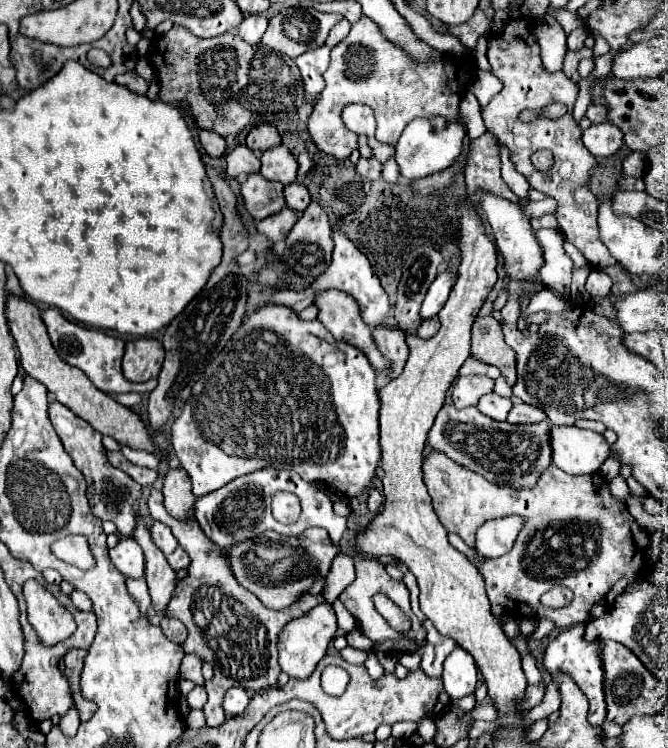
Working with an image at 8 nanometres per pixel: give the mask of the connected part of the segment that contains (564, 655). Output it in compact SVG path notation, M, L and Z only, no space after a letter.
M575 625L569 631L563 631L559 637L555 637L549 647L545 649L545 659L543 665L549 673L553 671L565 671L573 675L573 681L579 685L579 689L587 695L589 699L589 721L591 725L599 727L605 721L605 697L603 697L603 669L601 669L601 659L599 659L599 647L597 643L589 643L583 639L583 625Z

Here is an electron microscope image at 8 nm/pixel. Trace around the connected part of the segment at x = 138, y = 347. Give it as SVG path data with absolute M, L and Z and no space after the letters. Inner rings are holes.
M135 339L125 347L123 373L129 381L147 381L157 377L163 365L165 349L157 339Z

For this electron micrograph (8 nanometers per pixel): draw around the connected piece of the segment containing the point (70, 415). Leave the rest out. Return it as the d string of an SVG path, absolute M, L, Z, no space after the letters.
M51 401L49 417L51 417L51 423L53 423L57 435L63 441L65 451L71 455L75 467L85 475L87 495L89 495L93 515L97 515L103 521L107 521L107 519L113 521L117 525L117 533L123 537L129 537L135 529L135 507L133 507L131 499L139 499L141 485L135 483L131 477L127 477L127 473L123 473L121 469L115 469L113 465L109 465L109 461L105 457L105 447L99 445L101 435L87 421L77 417L73 411L69 411L59 401Z

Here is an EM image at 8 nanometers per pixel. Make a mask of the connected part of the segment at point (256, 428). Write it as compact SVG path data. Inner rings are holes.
M265 305L257 311L253 311L243 325L237 329L237 333L231 337L231 341L227 343L227 347L207 365L203 377L193 385L191 389L191 397L185 403L183 413L175 419L173 427L171 427L171 445L175 447L175 453L181 461L181 467L189 473L191 483L193 483L193 495L201 497L207 495L223 485L227 485L231 479L247 475L251 471L257 471L261 467L281 467L281 469L293 469L301 475L301 479L305 481L323 481L323 483L331 483L337 491L341 491L343 495L349 497L359 497L371 483L371 479L375 477L375 469L381 457L381 449L379 449L379 423L377 423L377 413L379 413L379 397L377 397L377 387L375 387L375 369L369 365L367 357L357 349L357 347L349 347L349 345L341 345L339 341L331 339L331 337L317 337L315 335L315 321L313 327L309 327L309 323L301 321L291 309L287 307L277 307L277 305ZM279 341L287 343L289 349L293 353L279 353Z

